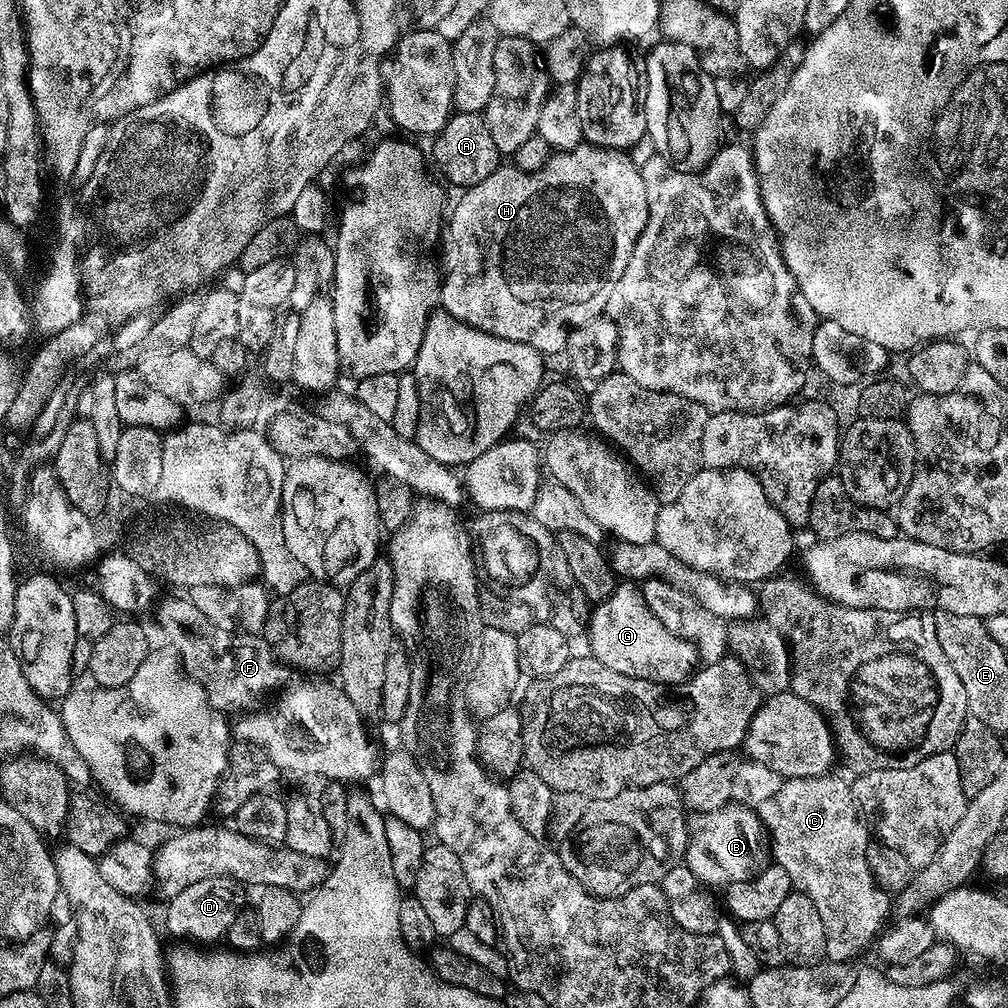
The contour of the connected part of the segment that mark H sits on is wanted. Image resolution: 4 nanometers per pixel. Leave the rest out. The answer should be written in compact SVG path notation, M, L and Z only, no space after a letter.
M581 142L574 150L569 152L556 152L549 155L548 159L544 161L540 167L533 172L526 172L523 168L515 166L497 166L488 178L482 178L482 182L478 182L472 188L463 189L459 193L460 201L452 208L452 213L447 213L446 223L442 228L442 241L444 240L444 272L442 268L442 279L438 284L438 304L445 312L449 312L454 319L460 321L461 324L468 324L472 328L477 328L480 332L489 332L492 336L497 336L502 340L509 340L510 342L520 342L526 346L533 348L541 354L549 354L548 352L556 352L556 354L563 353L566 346L566 340L570 338L570 334L578 326L586 326L586 322L596 319L597 316L604 312L606 302L610 302L610 294L614 294L614 286L618 286L618 278L622 278L622 274L626 270L626 262L630 262L630 254L634 254L634 246L638 242L638 238L642 234L642 230L646 226L646 218L648 217L648 207L646 206L646 186L642 186L642 178L640 177L640 169L634 163L625 151L613 150L611 148L598 148L594 144Z

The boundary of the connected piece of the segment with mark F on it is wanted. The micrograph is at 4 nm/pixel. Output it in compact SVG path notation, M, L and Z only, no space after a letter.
M187 597L170 598L162 603L156 618L166 638L165 643L179 655L188 676L203 686L207 700L216 711L227 712L234 708L247 711L257 705L260 696L289 683L288 666L277 660L263 637L222 630L207 621Z

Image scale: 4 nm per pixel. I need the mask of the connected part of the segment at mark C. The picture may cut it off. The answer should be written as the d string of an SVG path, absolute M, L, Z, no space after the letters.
M836 774L826 776L802 776L791 777L785 779L780 785L778 794L771 795L766 798L766 802L762 802L758 809L760 821L764 824L764 830L768 833L770 841L770 856L778 866L782 866L782 870L786 870L786 874L790 874L790 882L795 891L806 894L806 898L810 898L810 902L814 902L814 906L818 910L818 915L822 918L822 926L826 926L826 950L825 957L832 962L852 962L852 959L863 950L864 947L871 945L877 939L882 927L885 925L888 914L889 893L880 885L874 882L874 878L870 874L870 868L866 866L866 850L870 843L870 832L866 827L856 806L856 800L852 796L852 790L849 781L846 779L839 780Z

